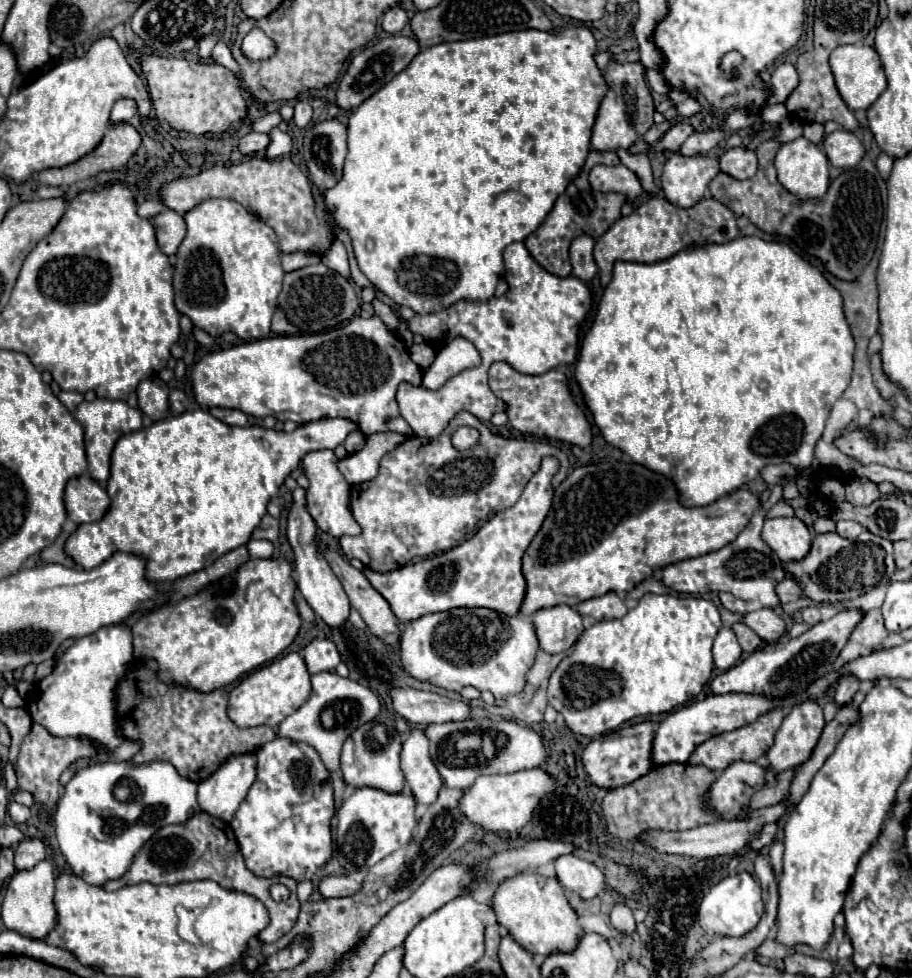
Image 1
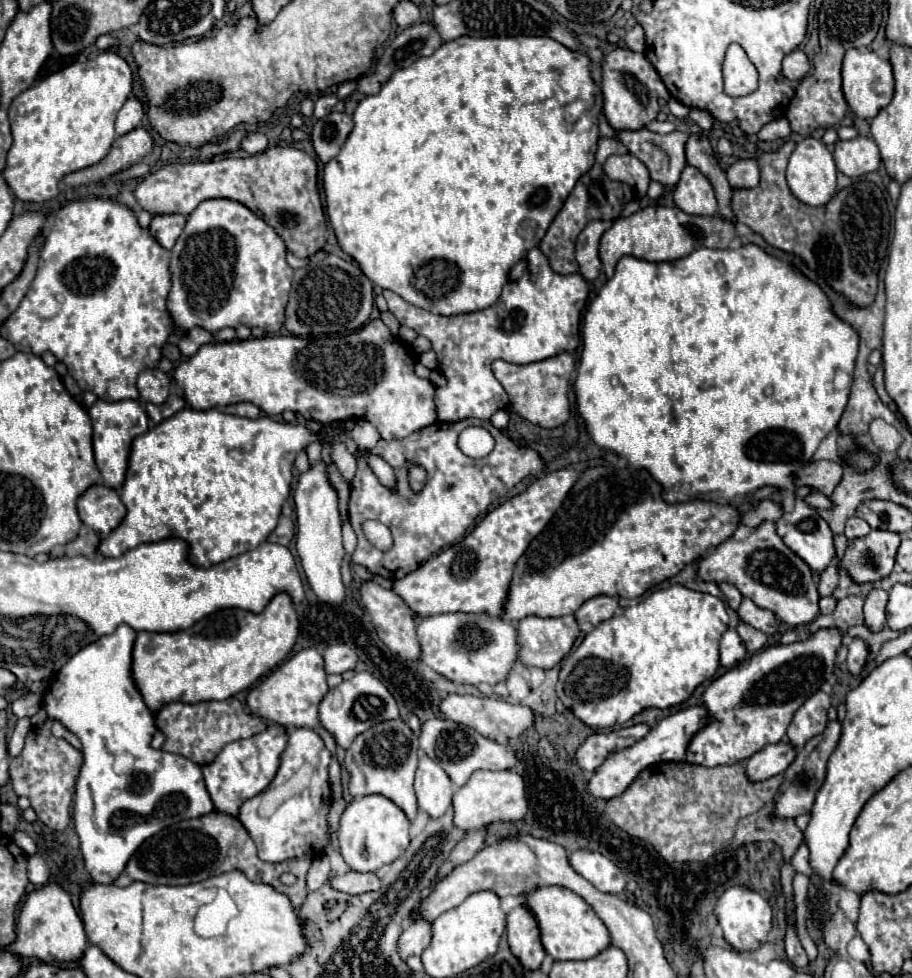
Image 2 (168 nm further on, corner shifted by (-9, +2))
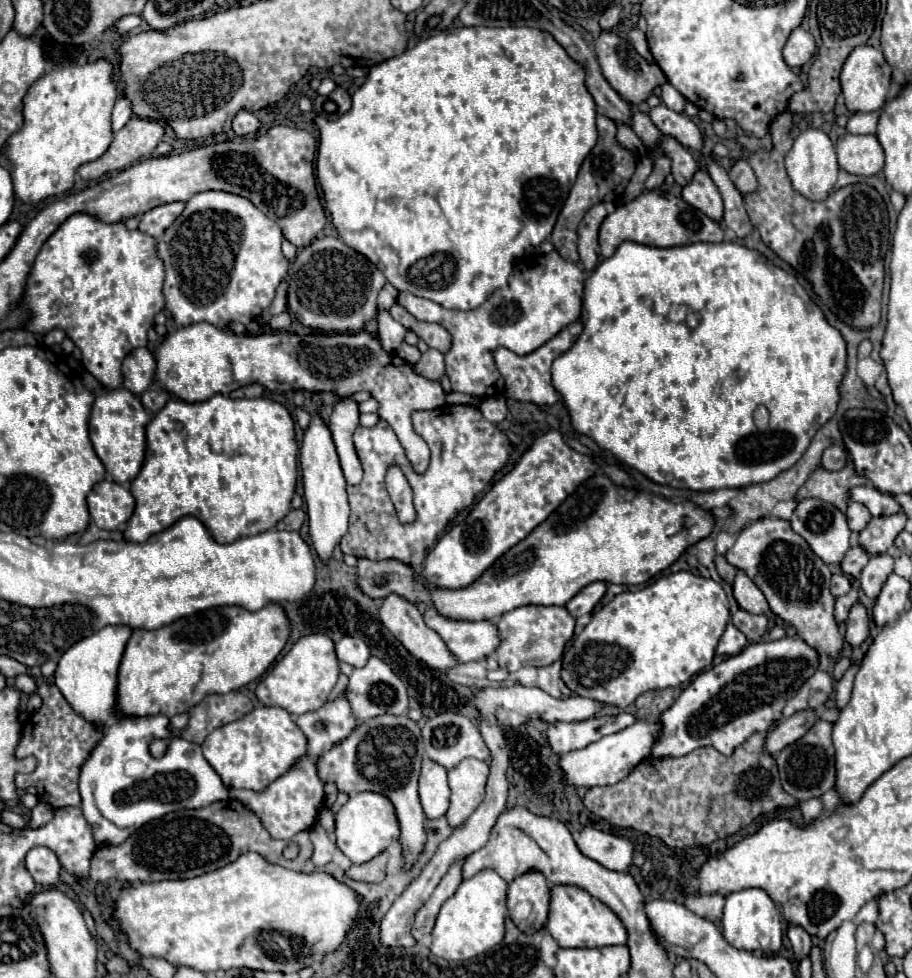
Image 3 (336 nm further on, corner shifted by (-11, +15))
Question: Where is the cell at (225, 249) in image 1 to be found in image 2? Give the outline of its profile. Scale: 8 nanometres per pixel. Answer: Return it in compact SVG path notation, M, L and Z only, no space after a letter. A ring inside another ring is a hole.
M207 199L189 217L187 225L171 249L173 289L167 309L181 329L203 327L211 333L225 327L261 327L265 333L277 333L283 327L283 311L287 305L293 269L287 265L285 243L277 231L257 217L249 207L231 199Z

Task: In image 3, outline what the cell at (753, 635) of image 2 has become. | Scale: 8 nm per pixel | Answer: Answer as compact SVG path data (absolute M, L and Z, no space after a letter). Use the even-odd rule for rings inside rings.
M737 610L731 616L731 622L735 624L735 628L739 628L747 636L749 642L759 642L767 632L767 618L749 614L745 610Z

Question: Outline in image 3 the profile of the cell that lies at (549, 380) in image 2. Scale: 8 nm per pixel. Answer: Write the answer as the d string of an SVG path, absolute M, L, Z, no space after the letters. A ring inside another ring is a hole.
M577 320L577 322L569 324L567 328L563 328L557 336L553 336L549 342L545 342L541 348L537 348L535 352L531 352L527 356L517 356L507 348L499 348L495 352L495 362L497 362L501 376L505 378L507 398L513 398L513 400L519 400L519 402L533 402L533 404L539 404L539 406L555 404L559 400L559 394L555 392L555 388L551 384L551 364L553 364L557 354L571 348L571 344L577 340L581 330L583 330L583 324L581 324L581 320Z

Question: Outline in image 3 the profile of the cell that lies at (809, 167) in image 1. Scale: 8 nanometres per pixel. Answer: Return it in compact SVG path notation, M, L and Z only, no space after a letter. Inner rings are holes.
M807 128L805 132L801 132L795 142L793 148L789 150L787 158L785 158L785 168L789 174L789 180L793 184L793 188L803 194L809 200L825 200L829 196L829 192L833 190L835 182L837 182L837 156L835 156L835 148L829 140L829 136L823 130L817 128Z

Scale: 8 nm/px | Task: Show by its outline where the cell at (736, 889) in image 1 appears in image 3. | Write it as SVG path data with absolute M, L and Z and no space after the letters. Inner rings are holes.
M745 888L745 890L731 892L725 900L721 924L723 924L725 940L739 950L769 954L769 952L779 952L779 948L781 948L783 918L781 918L781 912L777 910L775 902L761 888Z

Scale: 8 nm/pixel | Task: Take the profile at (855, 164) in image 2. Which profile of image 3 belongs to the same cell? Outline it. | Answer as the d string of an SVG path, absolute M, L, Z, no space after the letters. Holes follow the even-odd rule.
M843 134L837 140L839 168L855 176L875 176L883 170L883 148L873 134Z

